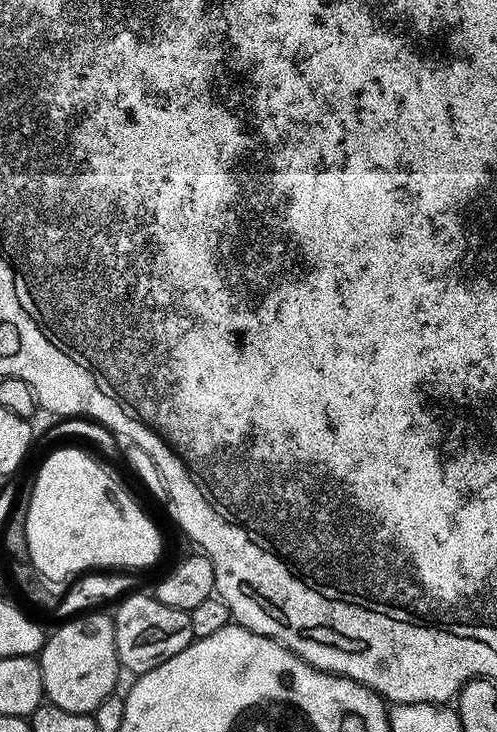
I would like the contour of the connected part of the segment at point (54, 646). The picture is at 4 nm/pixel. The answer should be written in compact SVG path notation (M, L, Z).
M96 611L65 619L65 624L45 639L38 653L47 703L70 710L70 714L95 713L107 696L117 691L116 679L122 676L113 617Z

